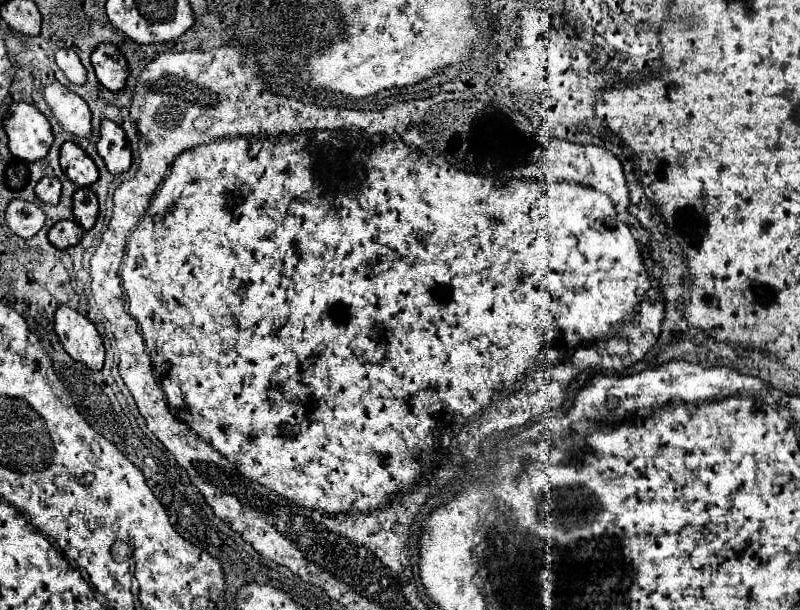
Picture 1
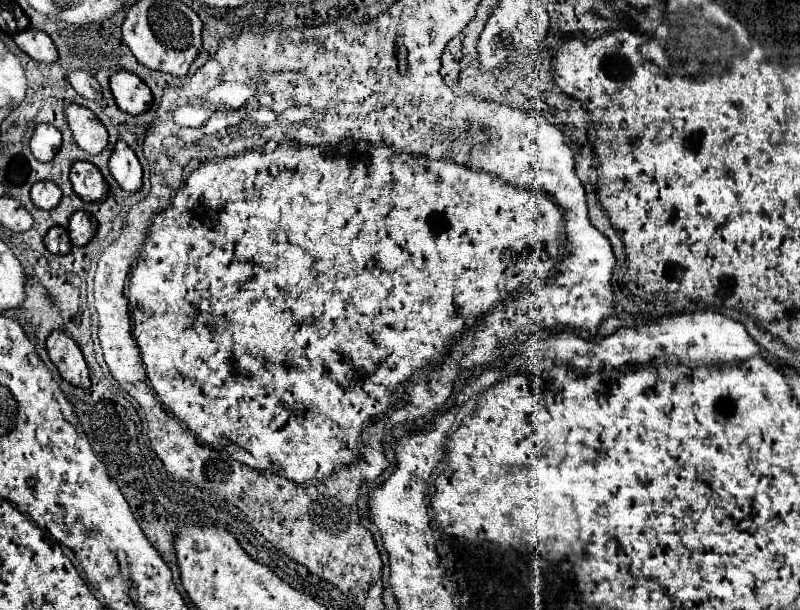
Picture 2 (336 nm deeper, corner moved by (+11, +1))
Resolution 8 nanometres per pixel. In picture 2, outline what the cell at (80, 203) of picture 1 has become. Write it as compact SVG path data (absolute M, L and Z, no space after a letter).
M76 211L70 215L70 225L68 225L68 233L70 233L70 241L76 247L86 245L94 233L96 233L96 219L92 215L88 215L86 211Z

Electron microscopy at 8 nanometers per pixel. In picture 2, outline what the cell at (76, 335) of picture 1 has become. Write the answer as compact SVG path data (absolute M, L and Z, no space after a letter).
M54 331L46 339L46 351L60 371L60 375L76 385L76 387L90 387L90 375L88 375L88 365L84 361L84 355L76 341L66 333L66 331Z

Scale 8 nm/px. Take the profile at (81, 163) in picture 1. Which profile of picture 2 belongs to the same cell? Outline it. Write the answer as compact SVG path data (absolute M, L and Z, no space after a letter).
M76 161L70 171L70 181L76 191L76 195L84 201L100 201L104 195L108 195L108 183L100 175L94 163L88 161Z

